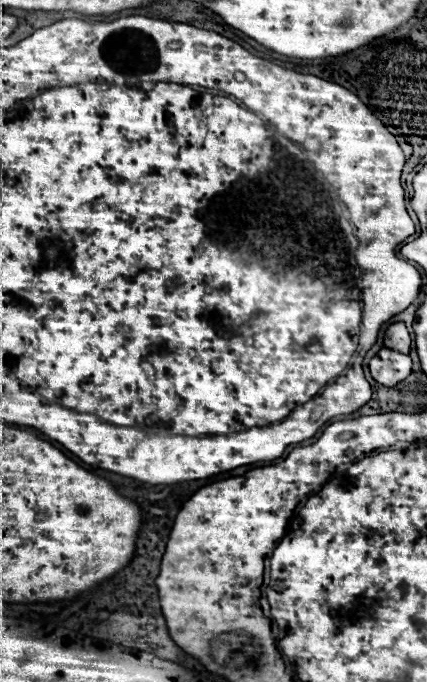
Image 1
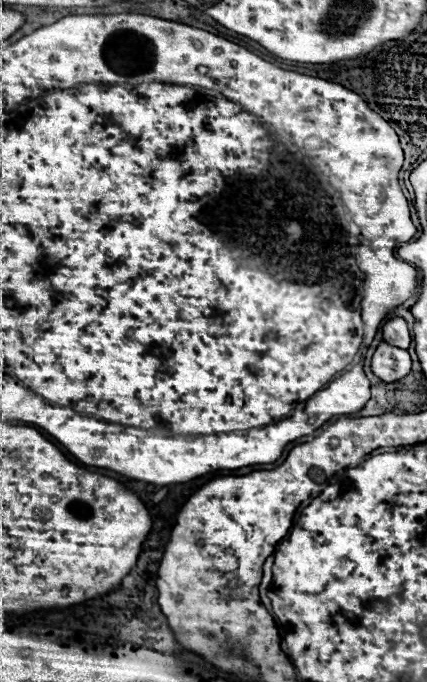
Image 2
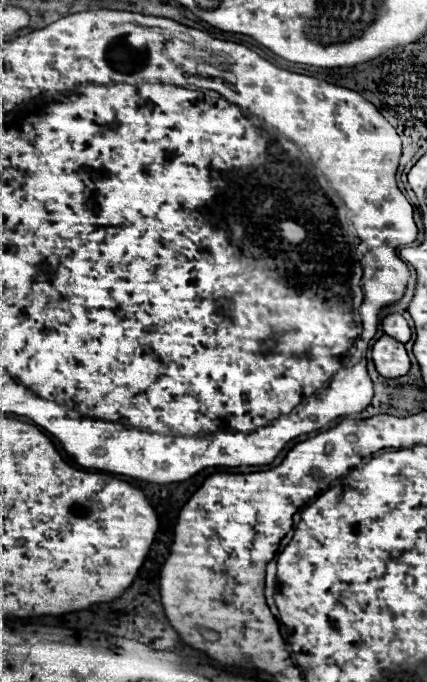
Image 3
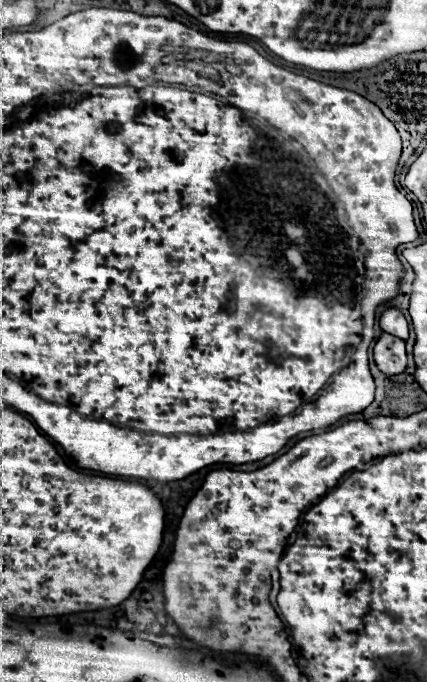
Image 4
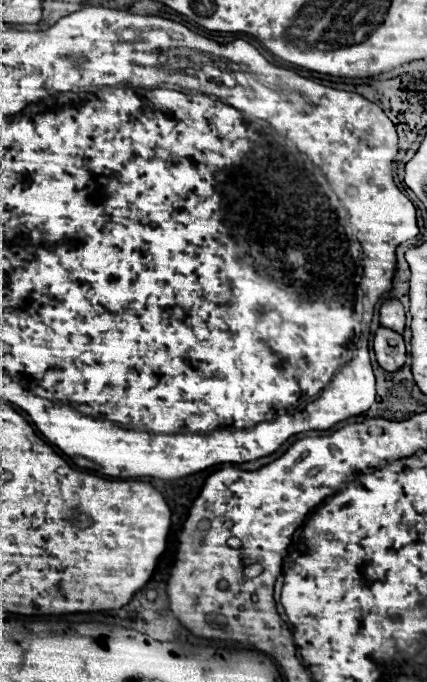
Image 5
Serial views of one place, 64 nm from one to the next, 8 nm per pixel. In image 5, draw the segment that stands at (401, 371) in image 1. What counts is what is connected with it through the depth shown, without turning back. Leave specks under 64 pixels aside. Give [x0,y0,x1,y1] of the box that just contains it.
[374,328,406,372]

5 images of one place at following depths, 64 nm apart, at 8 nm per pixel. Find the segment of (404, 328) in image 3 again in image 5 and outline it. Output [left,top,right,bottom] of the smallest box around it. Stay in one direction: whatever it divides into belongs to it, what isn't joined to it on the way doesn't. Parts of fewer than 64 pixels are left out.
[380,300,406,334]

